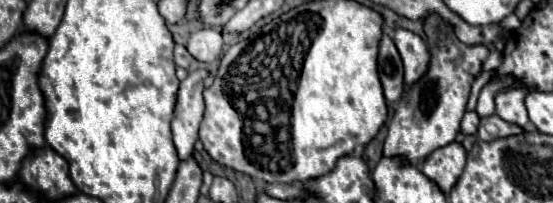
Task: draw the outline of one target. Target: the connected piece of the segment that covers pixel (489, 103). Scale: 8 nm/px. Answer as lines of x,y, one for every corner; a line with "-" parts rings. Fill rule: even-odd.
507,76
507,78
497,78
497,80
491,80
483,90
481,90
481,96
479,96
479,102
477,102
477,114
479,116
487,116
487,114
493,114
495,112
495,94
501,92
501,90
507,90
507,88
513,88
513,86
521,86
525,88
523,82
515,80
513,76

